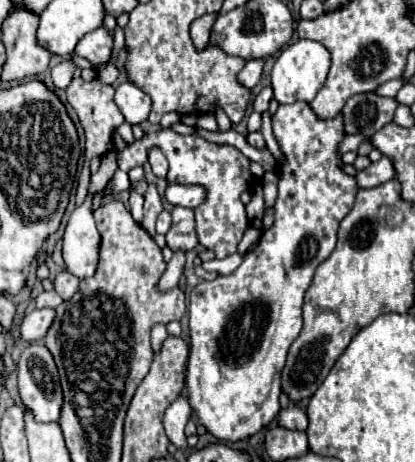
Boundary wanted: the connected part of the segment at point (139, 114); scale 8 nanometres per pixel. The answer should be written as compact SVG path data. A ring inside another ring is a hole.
M124 81L118 85L114 101L130 125L136 125L148 119L150 97L140 87L136 87L132 81Z

